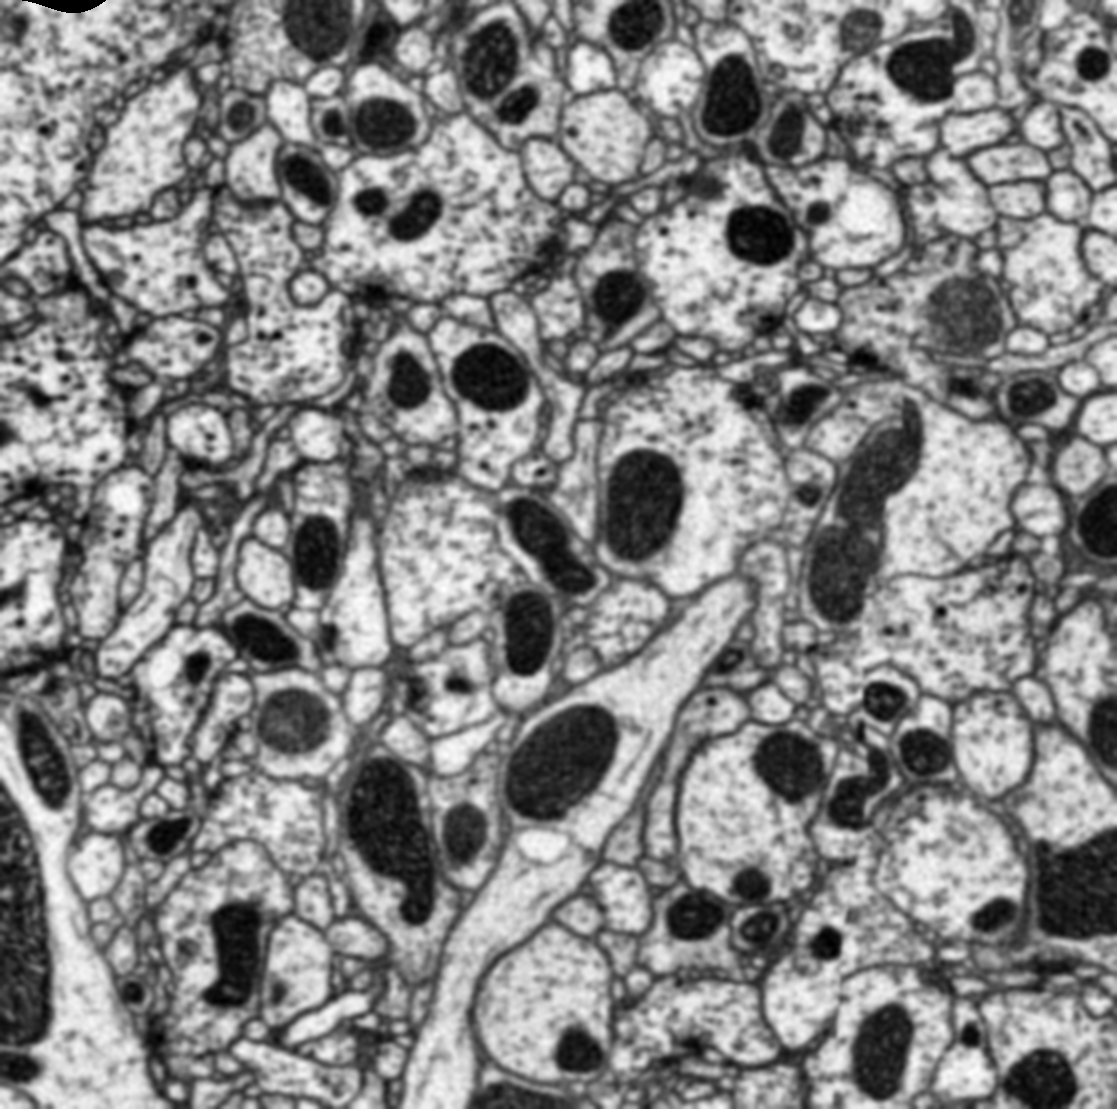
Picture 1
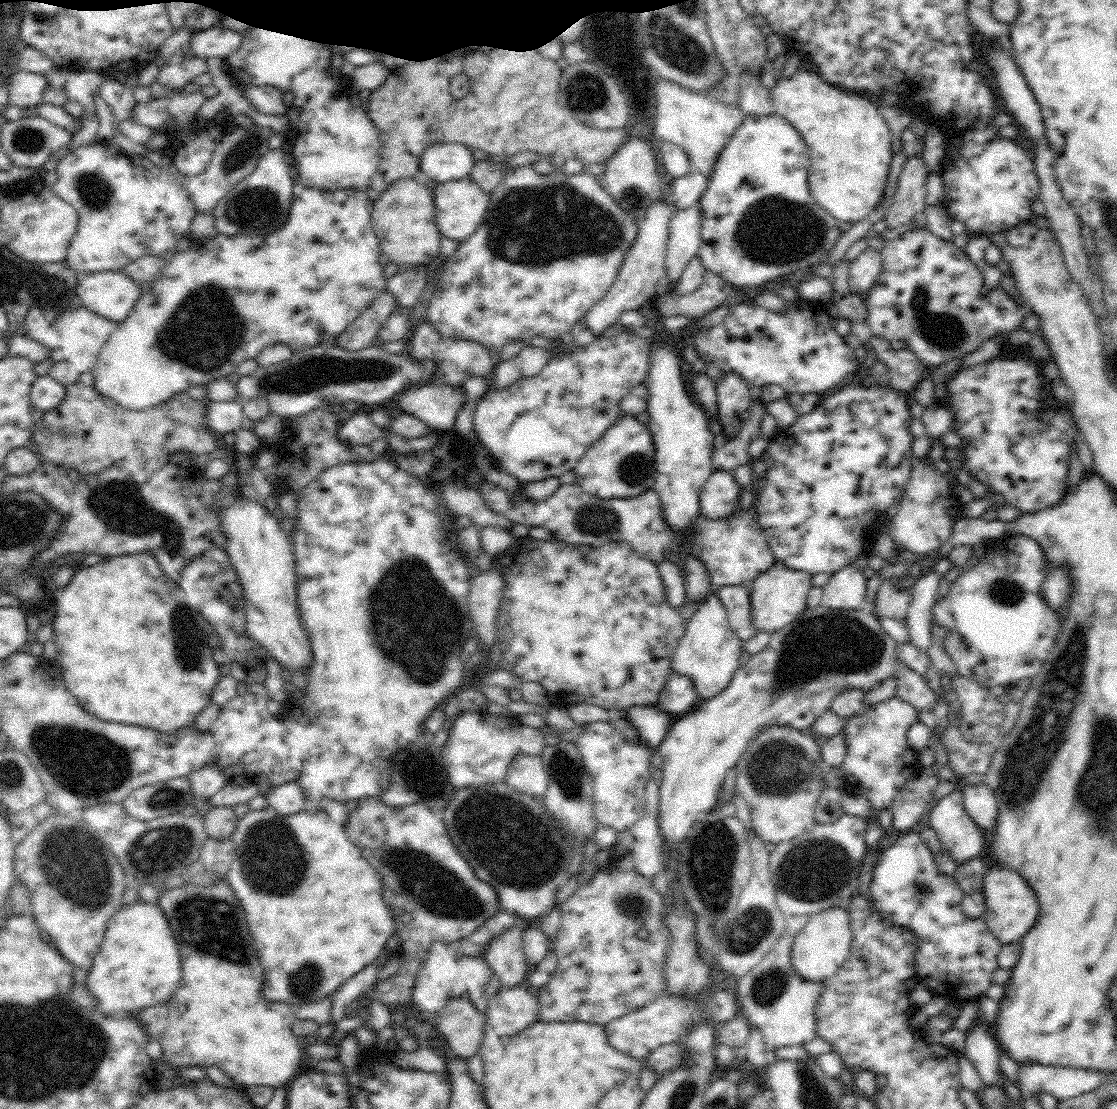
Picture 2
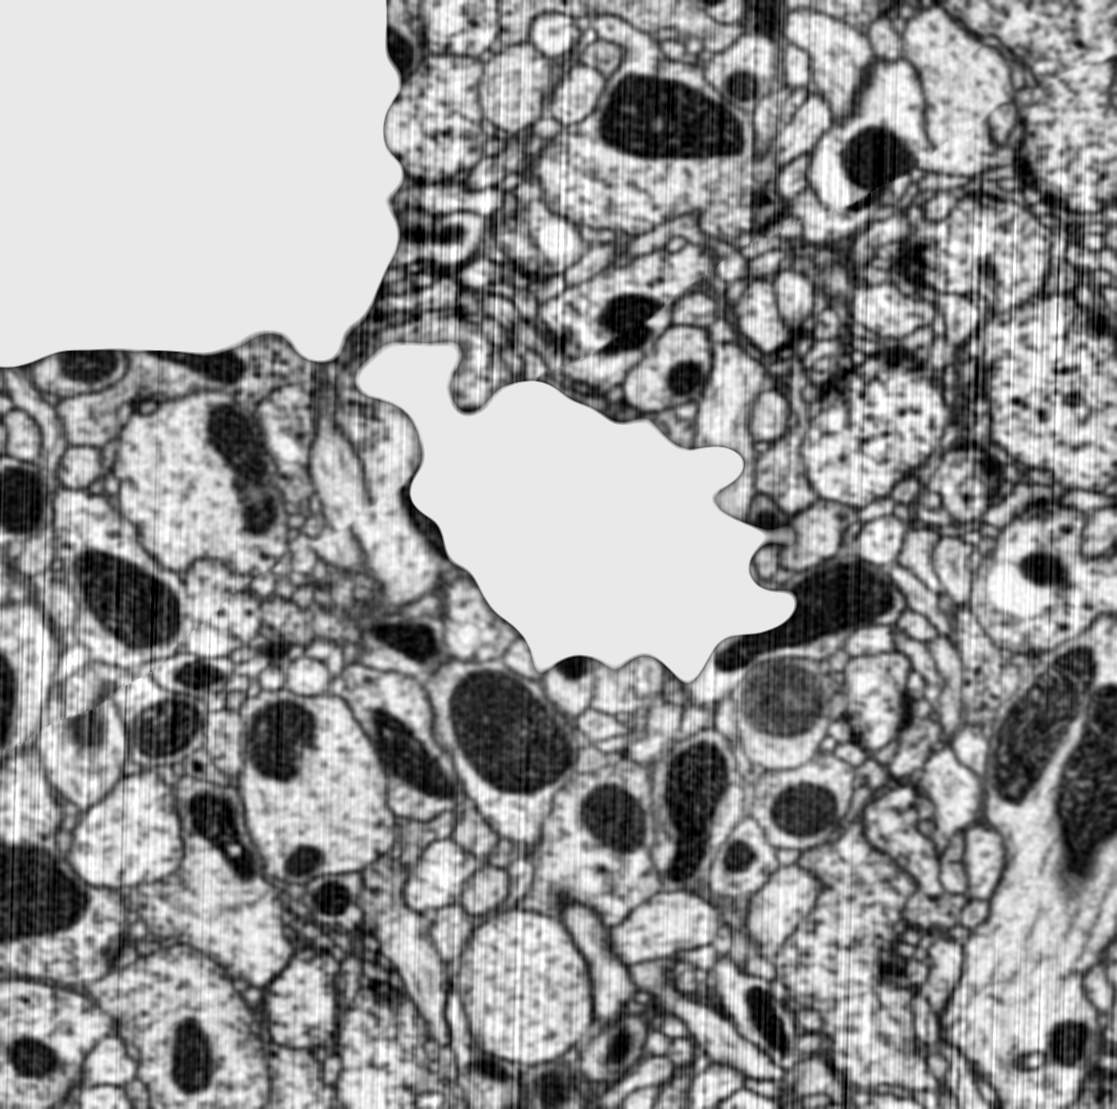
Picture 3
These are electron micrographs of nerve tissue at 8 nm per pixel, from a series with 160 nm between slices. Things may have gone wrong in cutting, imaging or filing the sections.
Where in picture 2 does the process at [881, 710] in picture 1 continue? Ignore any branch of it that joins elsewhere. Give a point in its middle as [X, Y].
[147, 803]

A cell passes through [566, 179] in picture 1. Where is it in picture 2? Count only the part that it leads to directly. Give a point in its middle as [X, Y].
[460, 207]

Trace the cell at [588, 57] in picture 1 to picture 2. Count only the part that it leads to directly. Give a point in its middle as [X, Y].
[449, 162]

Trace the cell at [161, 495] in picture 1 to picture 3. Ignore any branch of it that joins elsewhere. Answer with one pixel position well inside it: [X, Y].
[950, 555]

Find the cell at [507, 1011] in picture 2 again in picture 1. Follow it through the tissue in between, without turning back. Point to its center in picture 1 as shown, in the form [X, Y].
[581, 914]

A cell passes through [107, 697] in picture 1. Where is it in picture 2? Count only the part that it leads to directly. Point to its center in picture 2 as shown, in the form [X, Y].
[978, 803]

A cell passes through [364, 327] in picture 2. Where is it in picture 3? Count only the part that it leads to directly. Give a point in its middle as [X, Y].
[489, 172]

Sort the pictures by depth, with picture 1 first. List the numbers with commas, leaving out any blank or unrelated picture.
1, 3, 2

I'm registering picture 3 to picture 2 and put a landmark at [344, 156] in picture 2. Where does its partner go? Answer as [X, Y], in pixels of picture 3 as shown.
[467, 17]

